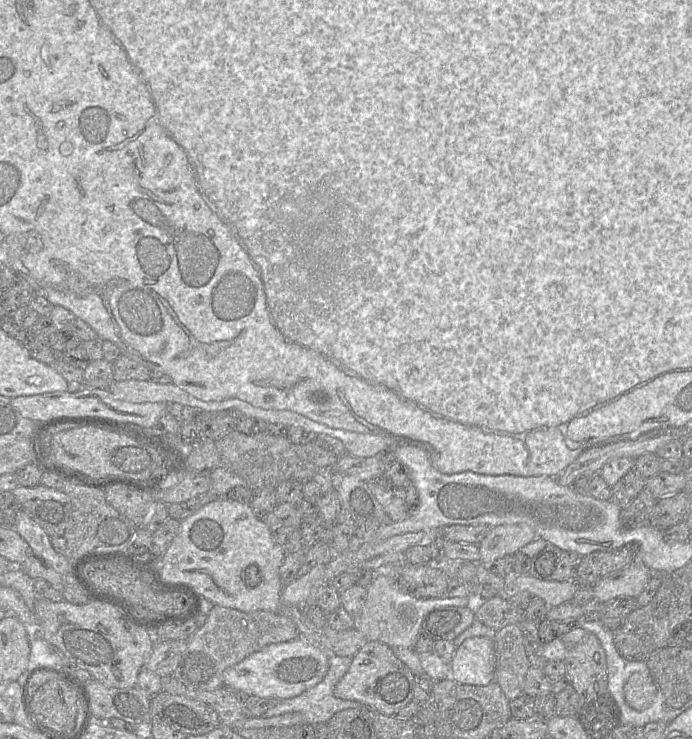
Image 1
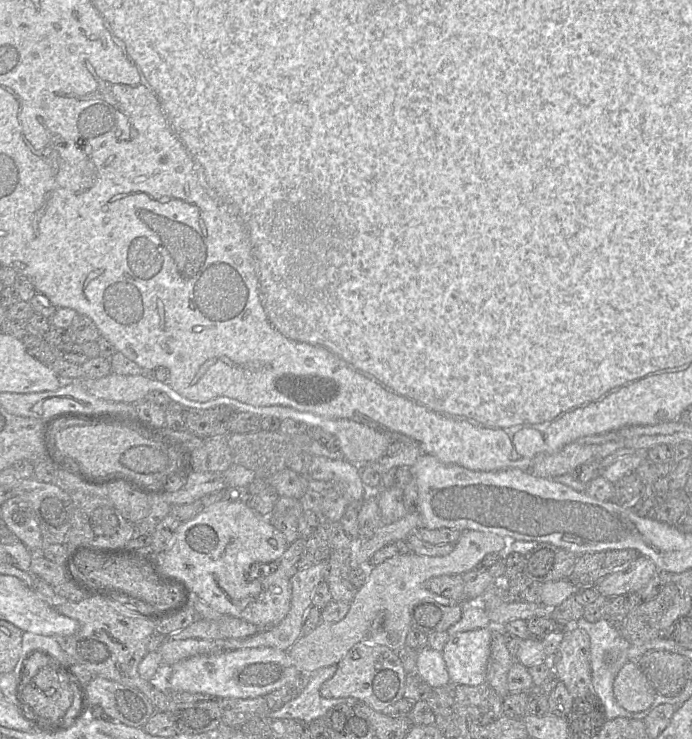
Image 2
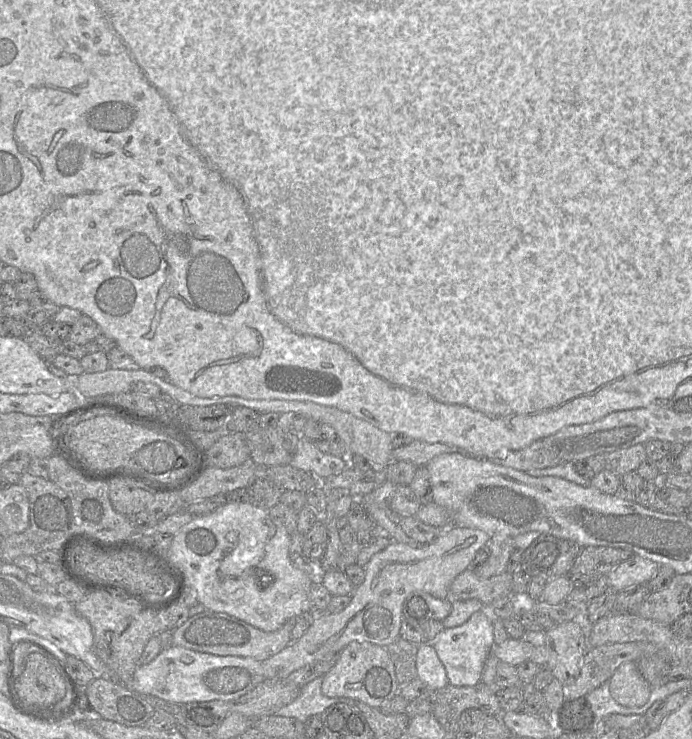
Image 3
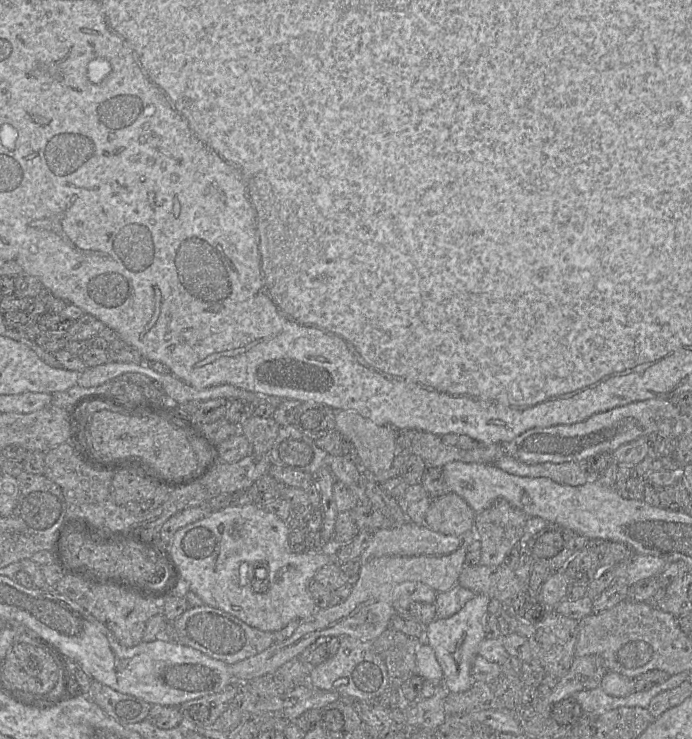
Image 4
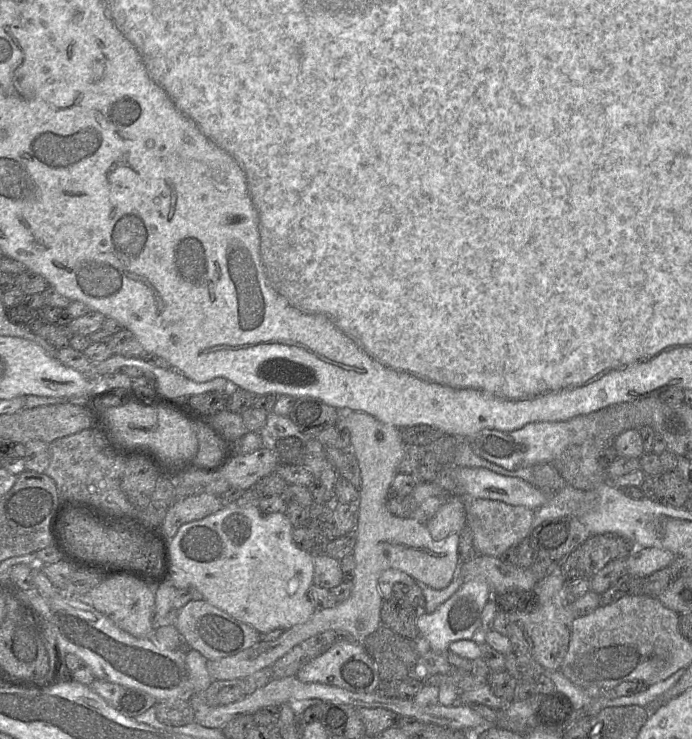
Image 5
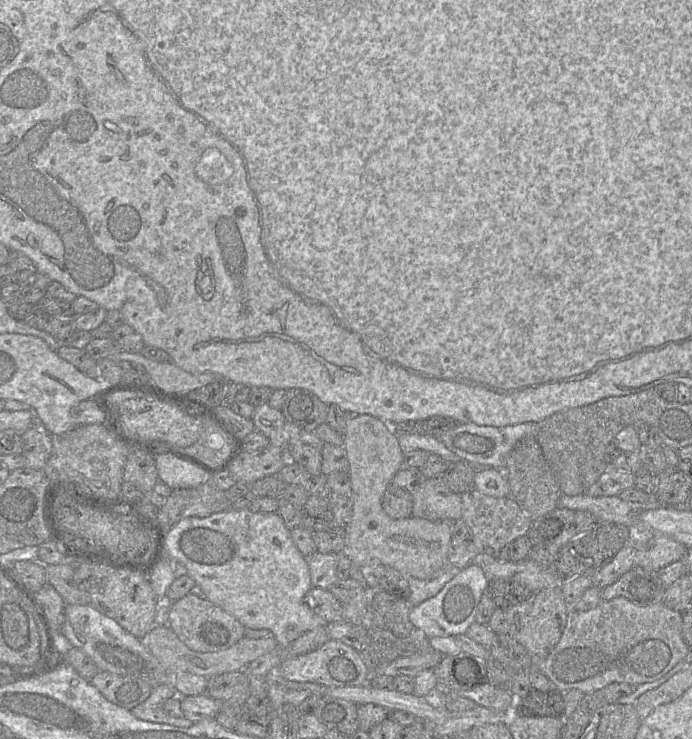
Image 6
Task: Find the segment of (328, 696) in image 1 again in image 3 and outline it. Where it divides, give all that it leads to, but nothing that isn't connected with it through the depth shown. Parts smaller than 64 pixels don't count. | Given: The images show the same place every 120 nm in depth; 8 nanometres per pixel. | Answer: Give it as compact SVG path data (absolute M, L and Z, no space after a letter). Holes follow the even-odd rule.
M318 677L301 688L298 697L279 709L275 715L295 718L304 723L310 716L320 715L329 706L343 703L353 706L354 701L345 697L327 697L322 694L323 677Z

